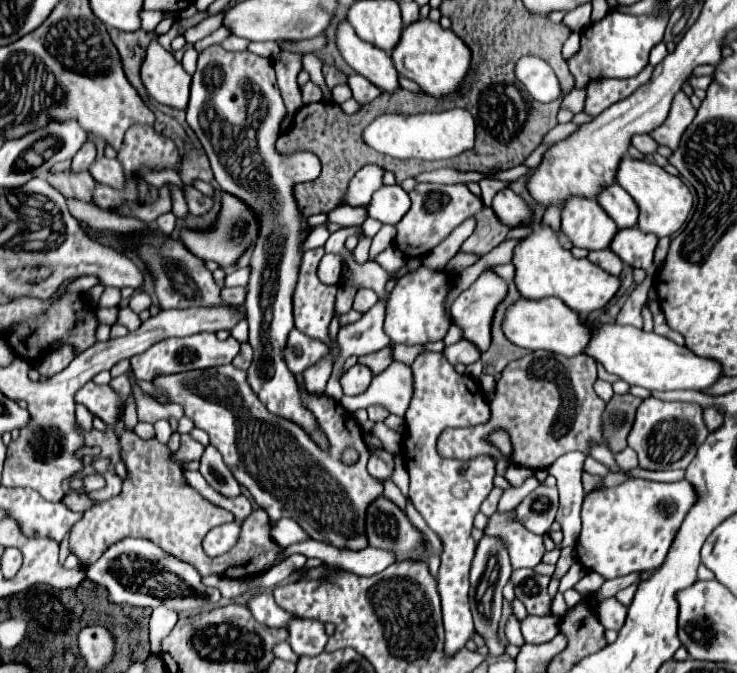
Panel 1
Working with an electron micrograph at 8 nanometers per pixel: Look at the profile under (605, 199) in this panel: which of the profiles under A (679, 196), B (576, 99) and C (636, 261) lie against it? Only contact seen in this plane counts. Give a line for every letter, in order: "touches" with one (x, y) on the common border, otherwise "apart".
A: touches (633, 200)
B: apart
C: touches (627, 227)

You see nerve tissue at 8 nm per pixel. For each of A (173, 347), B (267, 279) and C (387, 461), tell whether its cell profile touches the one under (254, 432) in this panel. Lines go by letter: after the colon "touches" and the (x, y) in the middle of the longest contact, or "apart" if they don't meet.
A: touches (200, 368)
B: touches (282, 415)
C: touches (367, 470)

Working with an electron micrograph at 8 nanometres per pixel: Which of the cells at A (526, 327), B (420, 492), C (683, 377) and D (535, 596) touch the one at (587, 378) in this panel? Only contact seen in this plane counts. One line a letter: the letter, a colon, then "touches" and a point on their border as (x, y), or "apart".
A: touches (555, 352)
B: touches (473, 456)
C: touches (590, 357)
D: apart

